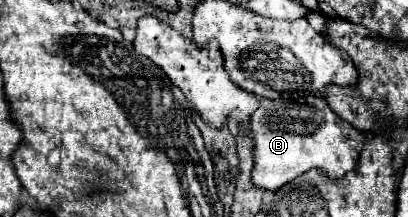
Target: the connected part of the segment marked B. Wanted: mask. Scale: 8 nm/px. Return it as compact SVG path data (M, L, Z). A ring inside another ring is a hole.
M282 94L276 100L264 98L252 116L252 132L256 156L252 182L272 192L308 170L320 170L330 180L338 180L356 168L366 142L364 132L358 132L350 122L336 116L322 96L312 94Z

